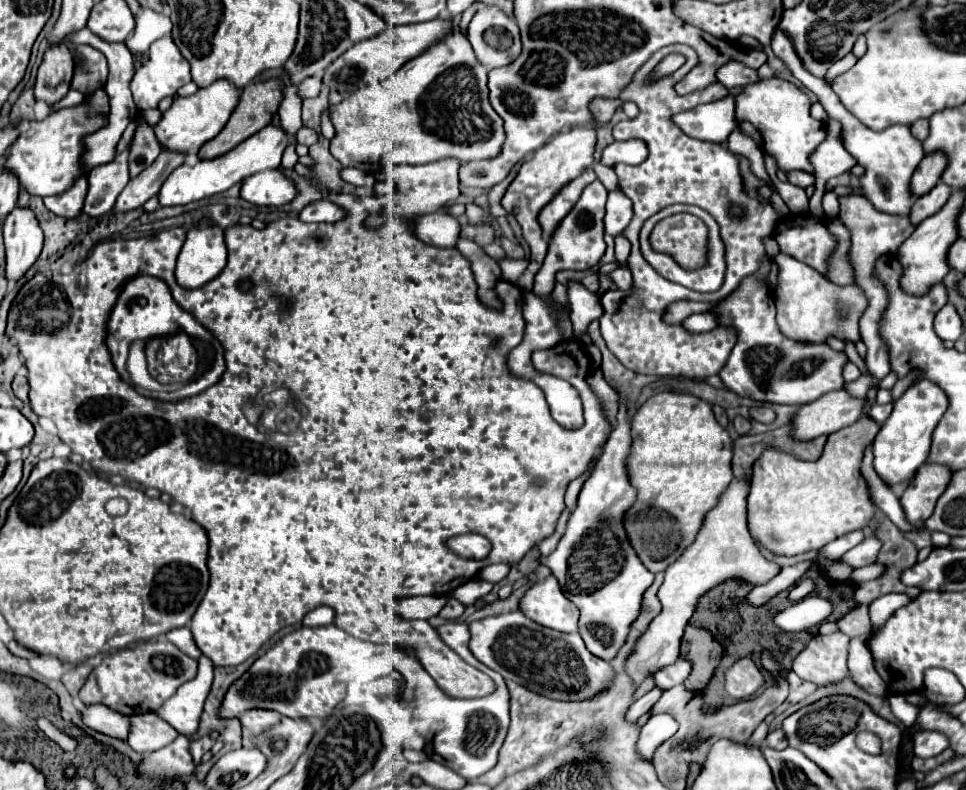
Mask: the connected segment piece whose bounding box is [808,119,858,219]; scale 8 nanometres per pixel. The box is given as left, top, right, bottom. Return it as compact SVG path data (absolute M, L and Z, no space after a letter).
M828 119L828 139L814 151L812 155L812 165L814 165L815 192L809 199L809 213L817 219L823 218L822 197L825 193L826 181L830 177L838 177L846 171L850 171L858 161L842 147L838 139L838 129L840 121Z

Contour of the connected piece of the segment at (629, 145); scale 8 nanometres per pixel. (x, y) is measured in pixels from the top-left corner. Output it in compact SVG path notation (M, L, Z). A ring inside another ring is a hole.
M640 139L614 141L602 152L601 163L613 167L618 163L638 165L648 156L646 144Z

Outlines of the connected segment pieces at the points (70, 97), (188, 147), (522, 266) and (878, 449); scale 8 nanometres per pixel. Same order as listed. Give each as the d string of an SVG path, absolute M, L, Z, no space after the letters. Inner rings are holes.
M70 91L62 101L58 101L56 105L52 105L50 109L52 111L58 111L58 109L64 109L64 107L74 107L74 105L78 105L82 101L82 97L78 95L78 93L74 93L74 91Z
M216 81L206 89L198 89L190 97L176 97L172 107L166 113L162 113L162 119L154 129L160 147L182 155L198 155L200 147L224 129L224 125L230 119L230 113L238 105L238 99L240 91L232 87L232 83L228 81Z
M502 257L498 261L500 265L500 271L502 271L502 279L510 281L510 283L516 283L518 277L525 272L529 265L529 260L523 259L510 259L510 257Z
M930 379L916 381L898 401L894 401L894 411L882 425L872 445L874 469L886 483L894 485L908 481L918 471L918 467L926 463L932 445L932 431L936 429L936 423L942 419L946 409L948 409L948 397Z

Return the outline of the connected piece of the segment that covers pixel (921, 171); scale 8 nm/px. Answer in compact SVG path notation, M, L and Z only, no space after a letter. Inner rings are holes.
M934 151L932 155L924 155L924 159L920 161L912 177L912 193L916 197L928 193L940 181L940 175L944 173L946 165L948 165L948 159L944 159L940 151Z

